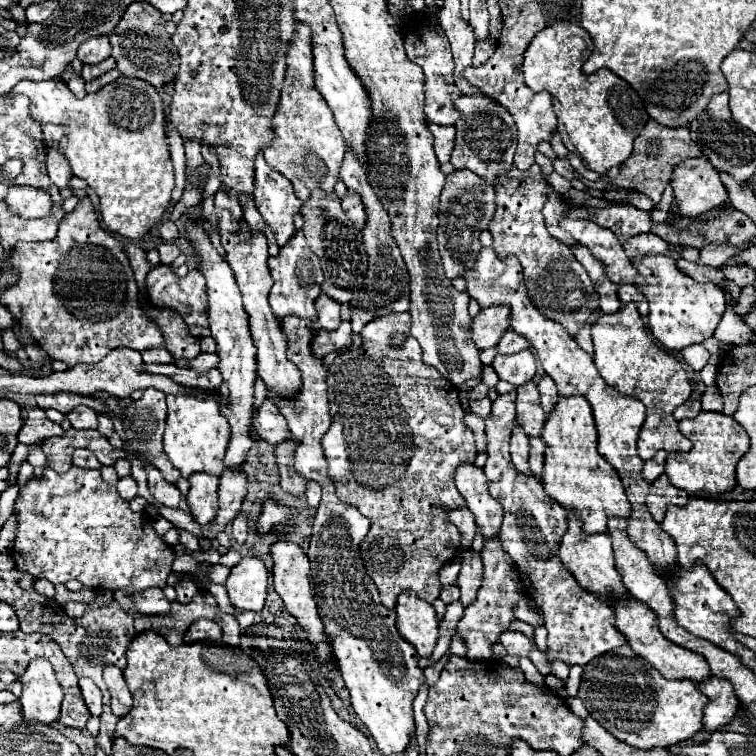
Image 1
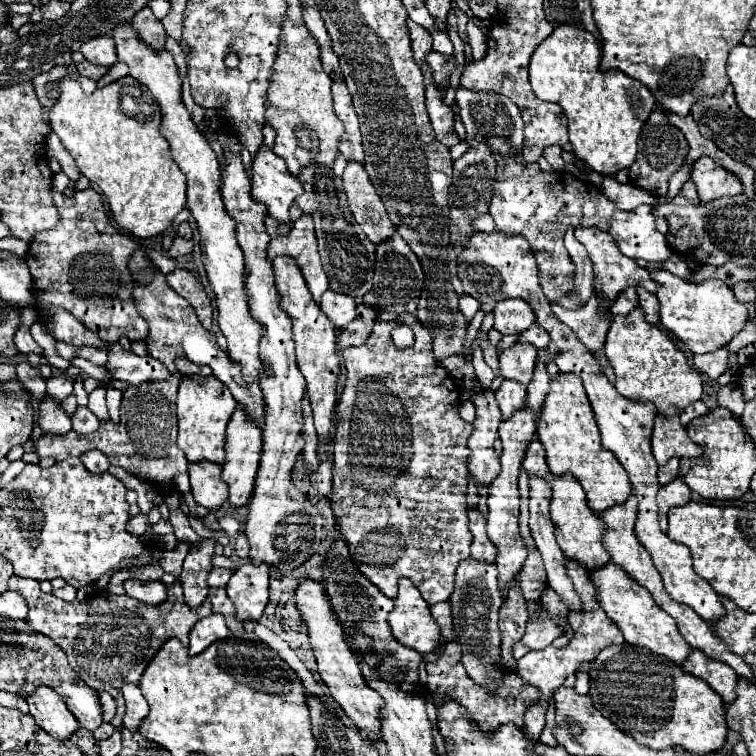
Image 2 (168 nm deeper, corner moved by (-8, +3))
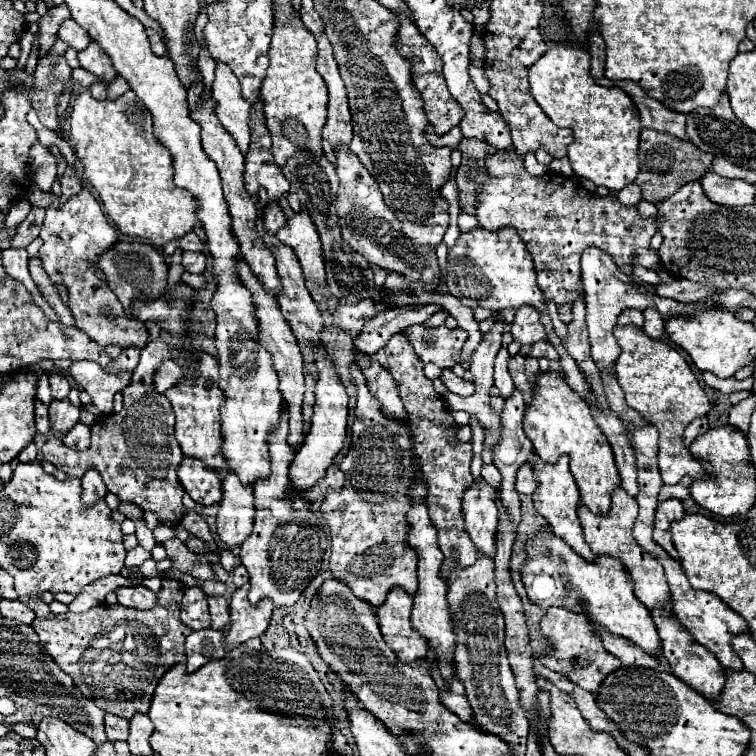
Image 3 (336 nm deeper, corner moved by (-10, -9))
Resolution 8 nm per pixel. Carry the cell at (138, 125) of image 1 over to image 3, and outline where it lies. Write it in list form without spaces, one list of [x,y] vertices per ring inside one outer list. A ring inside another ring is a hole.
[[[88,90],[78,94],[70,112],[68,142],[80,158],[82,172],[88,184],[98,192],[104,210],[124,236],[152,246],[164,246],[166,242],[178,240],[192,232],[198,220],[198,204],[188,190],[182,190],[174,184],[174,160],[168,148],[164,148],[160,140],[152,134],[152,116],[132,90],[116,100],[96,100]]]

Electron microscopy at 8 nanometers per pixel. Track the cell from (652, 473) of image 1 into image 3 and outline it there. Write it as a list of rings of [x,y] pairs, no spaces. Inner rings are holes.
[[[684,476],[682,480],[680,480],[680,484],[674,484],[674,486],[662,486],[662,490],[660,490],[660,494],[658,494],[658,500],[662,502],[662,500],[670,500],[670,498],[676,498],[676,500],[686,500],[686,498],[690,498],[690,484],[692,484],[692,480],[688,478],[688,476]]]

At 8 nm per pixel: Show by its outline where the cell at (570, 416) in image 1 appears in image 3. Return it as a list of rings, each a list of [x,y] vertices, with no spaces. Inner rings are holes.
[[[540,372],[534,384],[534,396],[524,412],[524,432],[532,440],[536,454],[546,462],[556,462],[562,454],[570,456],[570,472],[580,490],[582,502],[594,514],[606,514],[610,508],[610,494],[620,486],[620,474],[614,464],[612,448],[594,422],[588,404],[576,394],[560,372]]]

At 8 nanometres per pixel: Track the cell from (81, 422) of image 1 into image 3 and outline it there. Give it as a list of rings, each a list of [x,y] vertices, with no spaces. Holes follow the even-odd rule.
[[[78,422],[64,438],[62,442],[72,450],[86,450],[90,446],[90,428],[82,422]]]

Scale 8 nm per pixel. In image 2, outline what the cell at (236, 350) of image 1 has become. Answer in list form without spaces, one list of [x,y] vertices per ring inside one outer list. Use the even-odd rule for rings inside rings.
[[[238,406],[230,418],[230,424],[226,428],[226,462],[222,464],[222,478],[228,482],[228,488],[230,488],[230,498],[228,502],[232,506],[242,506],[250,500],[252,496],[252,488],[254,488],[254,480],[256,480],[256,472],[258,472],[258,466],[260,466],[260,456],[262,456],[262,428],[252,422],[252,420],[246,420],[248,412]]]

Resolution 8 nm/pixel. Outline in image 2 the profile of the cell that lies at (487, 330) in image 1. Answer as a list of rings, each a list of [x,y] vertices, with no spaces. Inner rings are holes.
[[[508,298],[494,308],[494,330],[500,334],[520,334],[534,324],[536,316],[532,308],[520,298]]]

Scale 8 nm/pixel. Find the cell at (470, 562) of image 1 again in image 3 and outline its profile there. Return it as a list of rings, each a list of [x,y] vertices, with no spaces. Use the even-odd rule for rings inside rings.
[[[474,480],[472,486],[464,492],[462,512],[466,520],[466,532],[476,548],[486,554],[494,556],[494,536],[498,524],[498,508],[494,502],[496,490],[486,480]]]

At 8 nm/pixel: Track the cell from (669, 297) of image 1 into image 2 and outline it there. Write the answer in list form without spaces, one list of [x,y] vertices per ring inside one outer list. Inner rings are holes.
[[[652,270],[650,276],[658,282],[656,298],[660,302],[660,324],[670,334],[678,336],[694,354],[714,352],[726,346],[746,324],[748,312],[744,304],[734,300],[734,292],[722,280],[704,280],[702,284],[686,282],[668,270]]]

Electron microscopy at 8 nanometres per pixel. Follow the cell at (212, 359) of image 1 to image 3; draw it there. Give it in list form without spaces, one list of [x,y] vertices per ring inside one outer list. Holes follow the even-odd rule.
[[[164,360],[164,364],[160,364],[160,368],[154,372],[154,388],[156,392],[164,394],[168,388],[172,388],[178,380],[192,376],[188,370],[182,370],[174,360]]]

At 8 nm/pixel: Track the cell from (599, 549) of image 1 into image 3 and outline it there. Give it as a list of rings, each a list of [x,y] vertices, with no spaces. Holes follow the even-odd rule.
[[[534,456],[530,460],[532,468],[534,468],[534,476],[536,476],[536,492],[532,494],[532,500],[534,500],[534,508],[548,520],[552,532],[562,538],[574,552],[580,552],[582,558],[586,560],[594,560],[596,554],[590,552],[588,544],[584,542],[584,534],[582,534],[582,526],[578,522],[578,514],[576,514],[576,508],[578,508],[578,502],[580,502],[580,492],[578,492],[578,486],[568,470],[568,456],[560,456],[558,462],[550,464],[550,462],[544,462],[540,460],[538,456]]]

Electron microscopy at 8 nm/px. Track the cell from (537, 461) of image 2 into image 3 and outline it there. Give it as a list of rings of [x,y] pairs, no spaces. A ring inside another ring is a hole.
[[[524,464],[518,474],[516,474],[516,492],[518,494],[528,494],[532,496],[536,490],[536,480],[534,480],[534,470],[532,470],[532,464]]]

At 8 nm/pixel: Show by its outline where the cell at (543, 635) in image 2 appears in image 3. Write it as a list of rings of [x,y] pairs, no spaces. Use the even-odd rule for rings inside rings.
[[[548,608],[546,616],[542,618],[540,630],[554,644],[554,650],[548,656],[542,656],[540,662],[544,666],[548,666],[550,670],[566,676],[570,682],[578,684],[584,690],[590,690],[590,692],[598,690],[604,676],[616,672],[616,668],[622,666],[620,660],[616,660],[616,656],[606,652],[606,648],[600,640],[600,632],[582,614],[574,614],[574,612],[568,612],[564,608]]]

